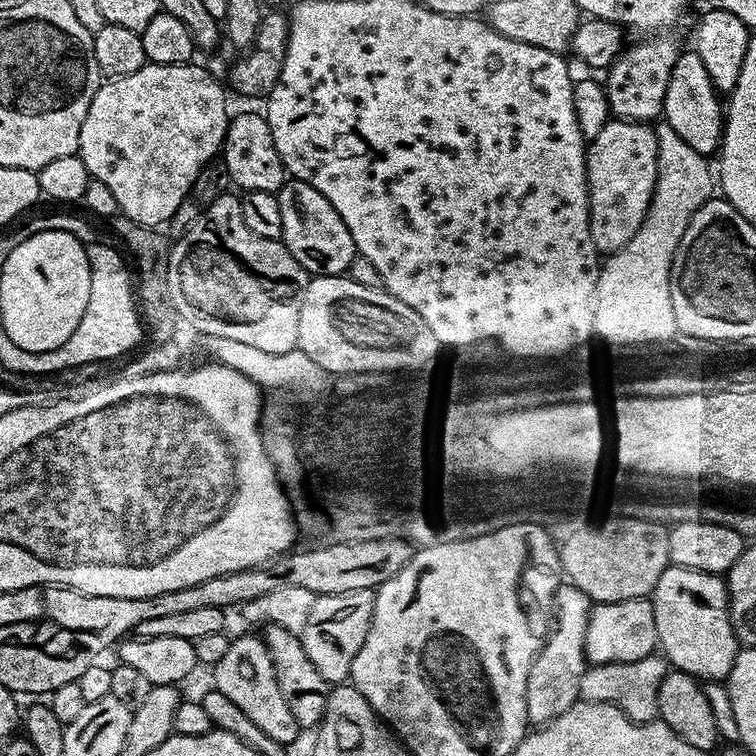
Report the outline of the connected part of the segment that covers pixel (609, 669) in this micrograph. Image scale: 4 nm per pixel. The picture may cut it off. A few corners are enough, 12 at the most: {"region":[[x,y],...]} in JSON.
{"region":[[663,655],[585,667],[580,700],[657,719]]}

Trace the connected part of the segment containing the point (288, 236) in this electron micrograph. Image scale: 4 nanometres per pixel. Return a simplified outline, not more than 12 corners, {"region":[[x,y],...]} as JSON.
{"region":[[305,180],[278,193],[282,243],[312,276],[358,257],[346,222]]}

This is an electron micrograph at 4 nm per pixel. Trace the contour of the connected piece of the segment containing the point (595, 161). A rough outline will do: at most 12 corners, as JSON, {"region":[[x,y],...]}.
{"region":[[609,119],[586,148],[590,238],[622,250],[656,189],[658,142]]}

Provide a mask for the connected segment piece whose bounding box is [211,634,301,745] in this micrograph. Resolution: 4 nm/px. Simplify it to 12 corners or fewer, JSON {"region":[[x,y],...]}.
{"region":[[259,635],[232,640],[214,688],[276,742],[301,727]]}

